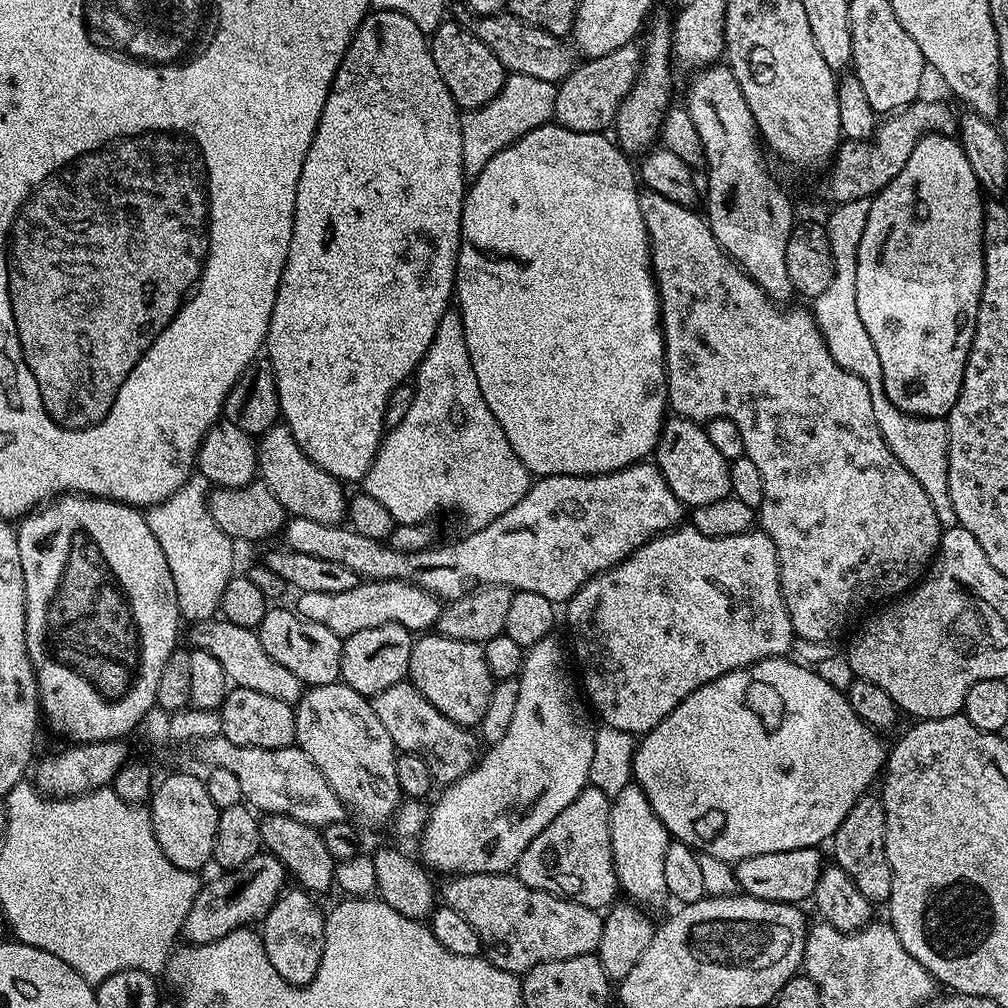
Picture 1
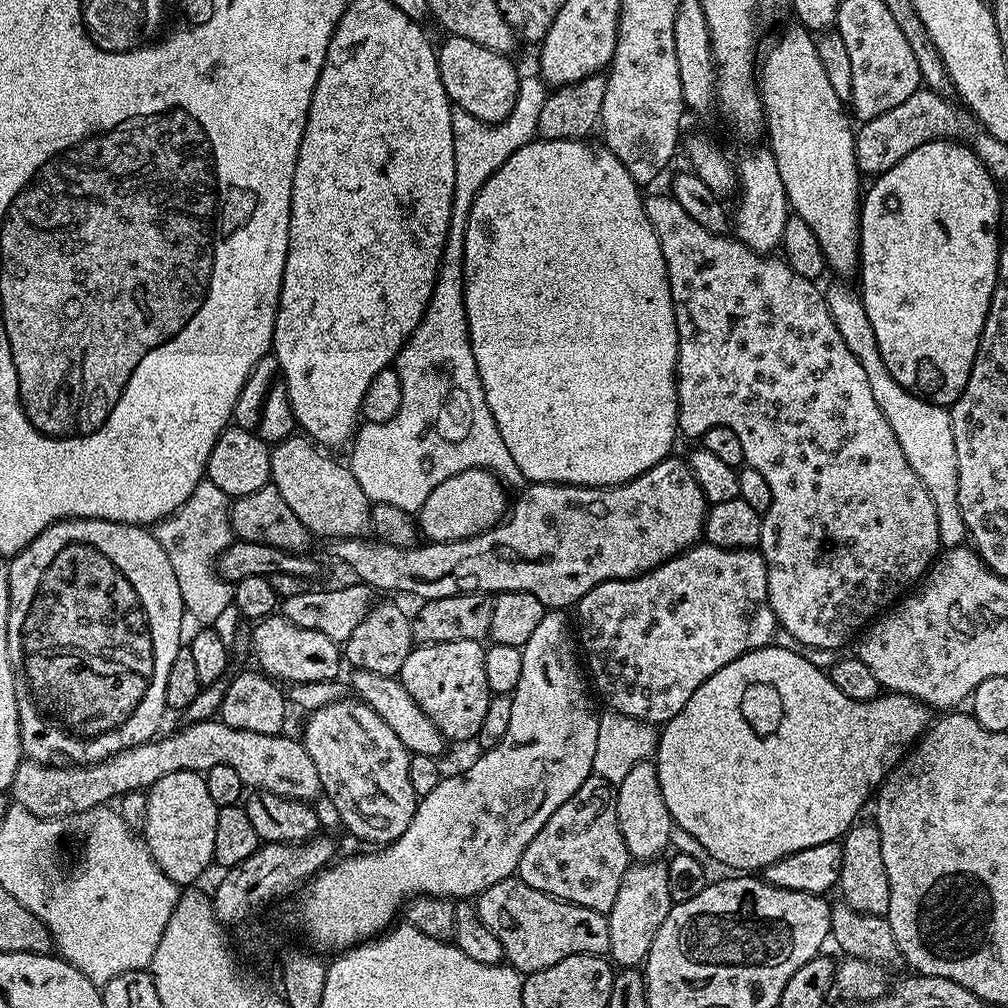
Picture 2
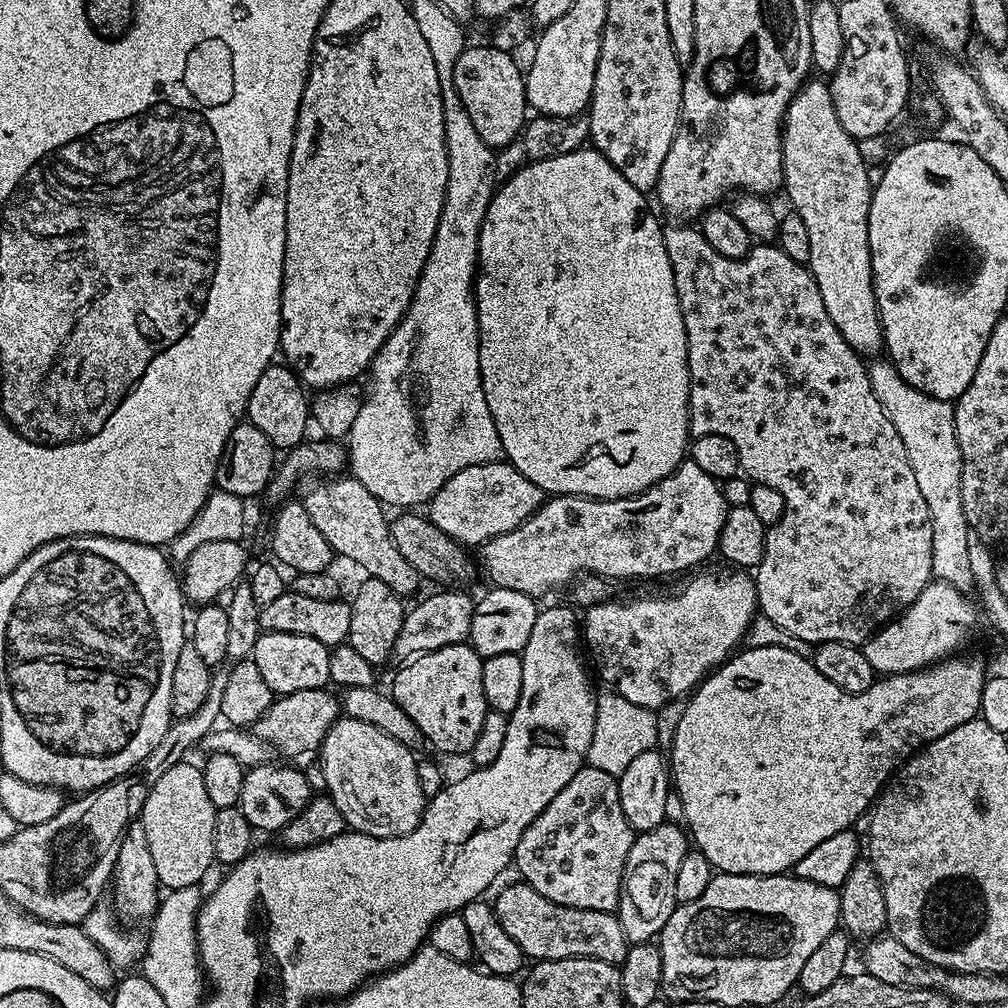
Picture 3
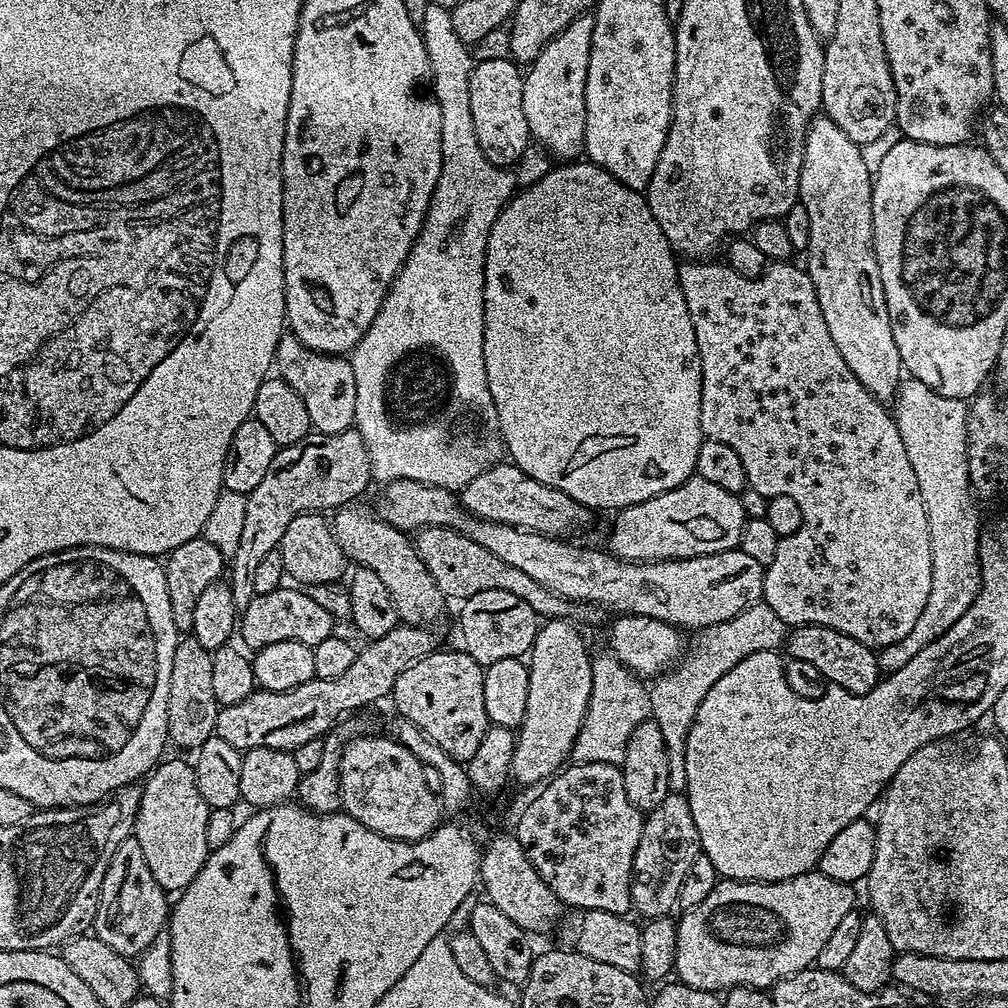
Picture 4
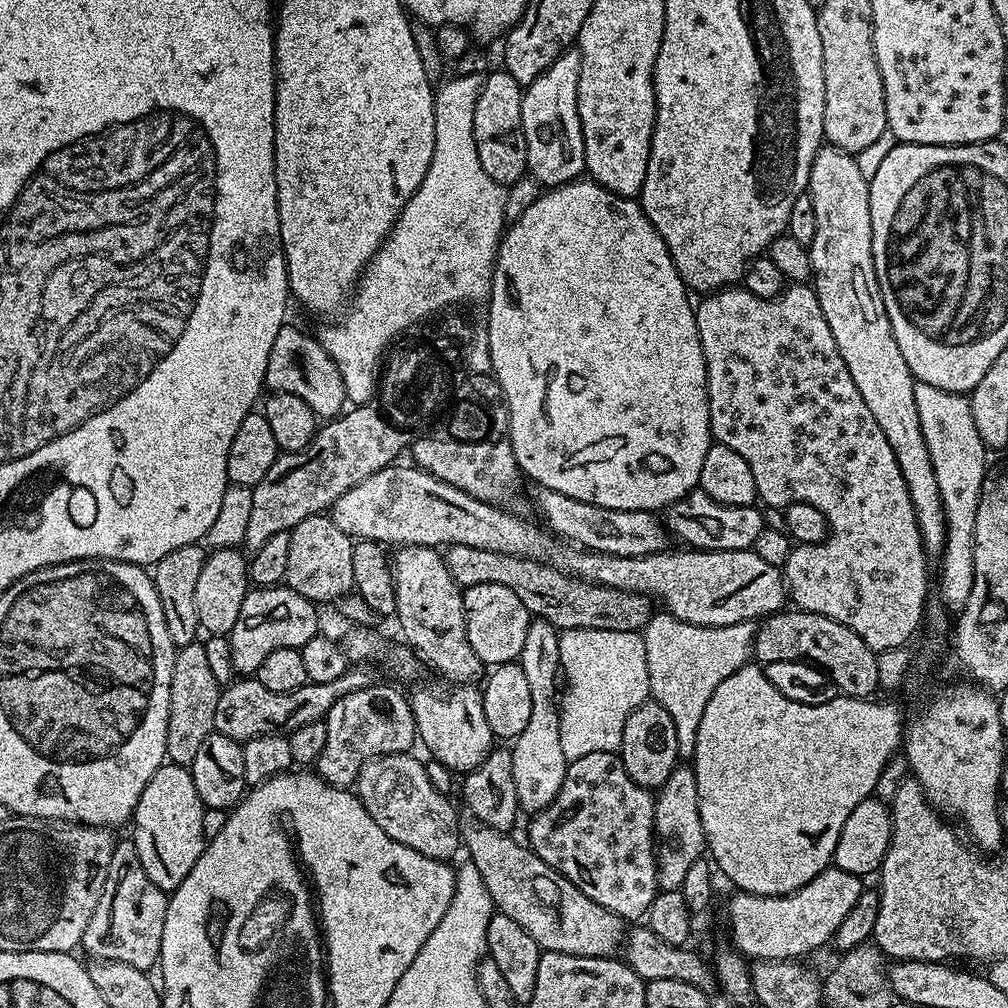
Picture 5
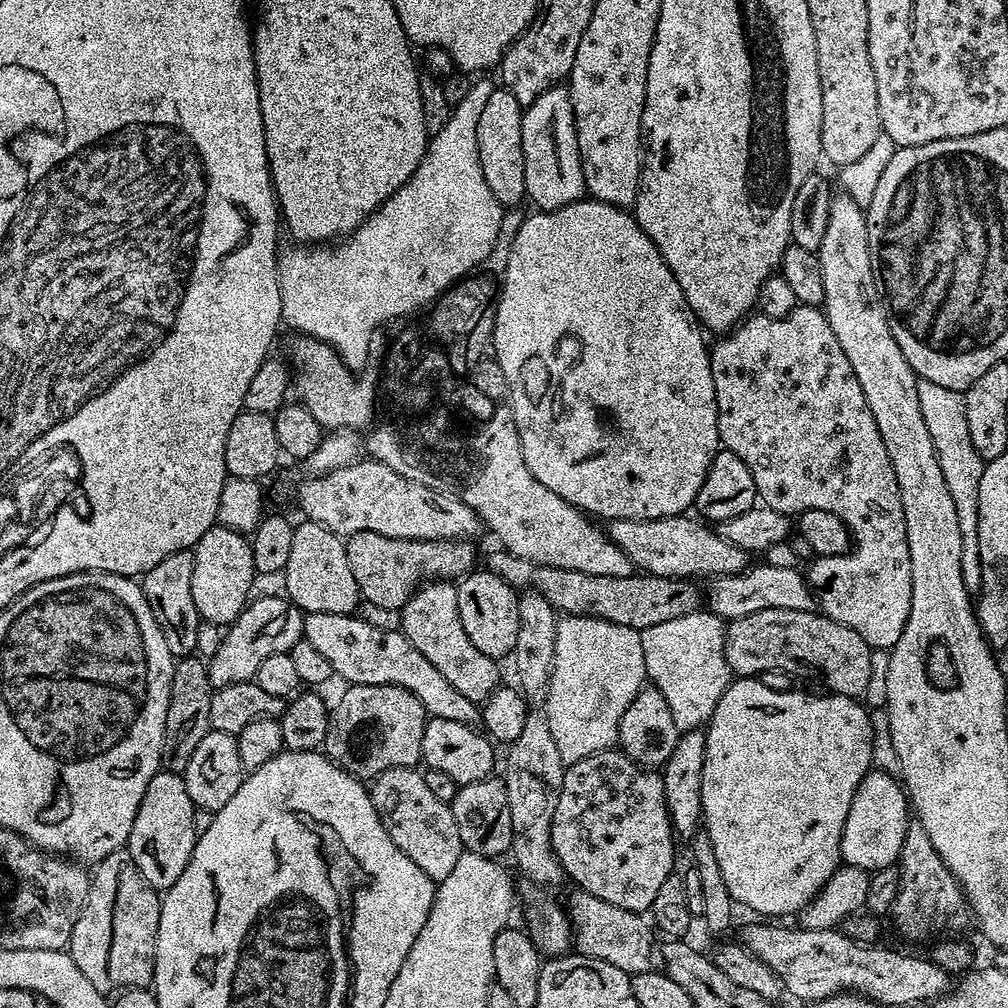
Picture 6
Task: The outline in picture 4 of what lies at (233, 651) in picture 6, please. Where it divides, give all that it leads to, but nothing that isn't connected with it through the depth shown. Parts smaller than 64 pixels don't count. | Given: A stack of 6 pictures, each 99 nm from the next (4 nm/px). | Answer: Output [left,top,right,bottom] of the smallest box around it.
[238,586,334,650]

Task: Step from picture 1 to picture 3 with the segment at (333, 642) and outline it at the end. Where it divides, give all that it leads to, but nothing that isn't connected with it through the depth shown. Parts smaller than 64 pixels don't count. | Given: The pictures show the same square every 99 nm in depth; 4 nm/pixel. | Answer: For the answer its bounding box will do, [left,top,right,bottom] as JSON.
[250,630,330,697]

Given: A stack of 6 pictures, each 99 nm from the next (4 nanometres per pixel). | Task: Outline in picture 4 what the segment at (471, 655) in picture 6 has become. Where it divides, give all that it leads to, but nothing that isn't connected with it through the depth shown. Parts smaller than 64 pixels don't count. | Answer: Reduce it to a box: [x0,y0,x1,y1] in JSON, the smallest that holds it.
[330,506,446,626]

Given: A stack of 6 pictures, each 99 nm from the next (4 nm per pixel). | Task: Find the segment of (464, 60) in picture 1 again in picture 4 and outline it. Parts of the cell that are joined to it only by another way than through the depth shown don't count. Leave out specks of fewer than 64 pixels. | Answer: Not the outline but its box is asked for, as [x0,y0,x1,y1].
[470,59,530,169]

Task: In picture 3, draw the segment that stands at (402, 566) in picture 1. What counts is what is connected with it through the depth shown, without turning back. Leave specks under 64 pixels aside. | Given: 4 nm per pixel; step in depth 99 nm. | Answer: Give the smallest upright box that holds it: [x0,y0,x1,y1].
[478,458,729,598]

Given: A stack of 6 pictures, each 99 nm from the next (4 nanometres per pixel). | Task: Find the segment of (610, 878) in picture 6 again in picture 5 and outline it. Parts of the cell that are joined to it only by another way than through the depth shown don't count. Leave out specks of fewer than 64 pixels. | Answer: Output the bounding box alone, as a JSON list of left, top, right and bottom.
[526,753,658,922]

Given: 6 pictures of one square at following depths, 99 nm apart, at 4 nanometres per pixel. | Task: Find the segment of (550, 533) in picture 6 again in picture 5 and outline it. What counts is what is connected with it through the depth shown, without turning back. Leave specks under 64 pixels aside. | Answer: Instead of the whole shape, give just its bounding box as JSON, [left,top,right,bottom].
[415,433,518,504]

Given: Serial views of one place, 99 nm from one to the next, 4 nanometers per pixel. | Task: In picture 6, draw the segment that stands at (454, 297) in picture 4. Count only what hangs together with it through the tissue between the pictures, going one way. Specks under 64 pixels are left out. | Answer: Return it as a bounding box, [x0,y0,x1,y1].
[278,78,505,370]

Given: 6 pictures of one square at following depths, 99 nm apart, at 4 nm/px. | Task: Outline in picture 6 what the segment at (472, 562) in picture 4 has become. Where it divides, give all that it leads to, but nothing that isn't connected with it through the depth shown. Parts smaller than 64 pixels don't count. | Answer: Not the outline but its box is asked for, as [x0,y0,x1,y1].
[487,550,706,630]

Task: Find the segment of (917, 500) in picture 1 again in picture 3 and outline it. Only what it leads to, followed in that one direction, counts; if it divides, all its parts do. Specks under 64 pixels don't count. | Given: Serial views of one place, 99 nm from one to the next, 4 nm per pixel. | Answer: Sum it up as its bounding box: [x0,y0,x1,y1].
[664,222,933,646]

